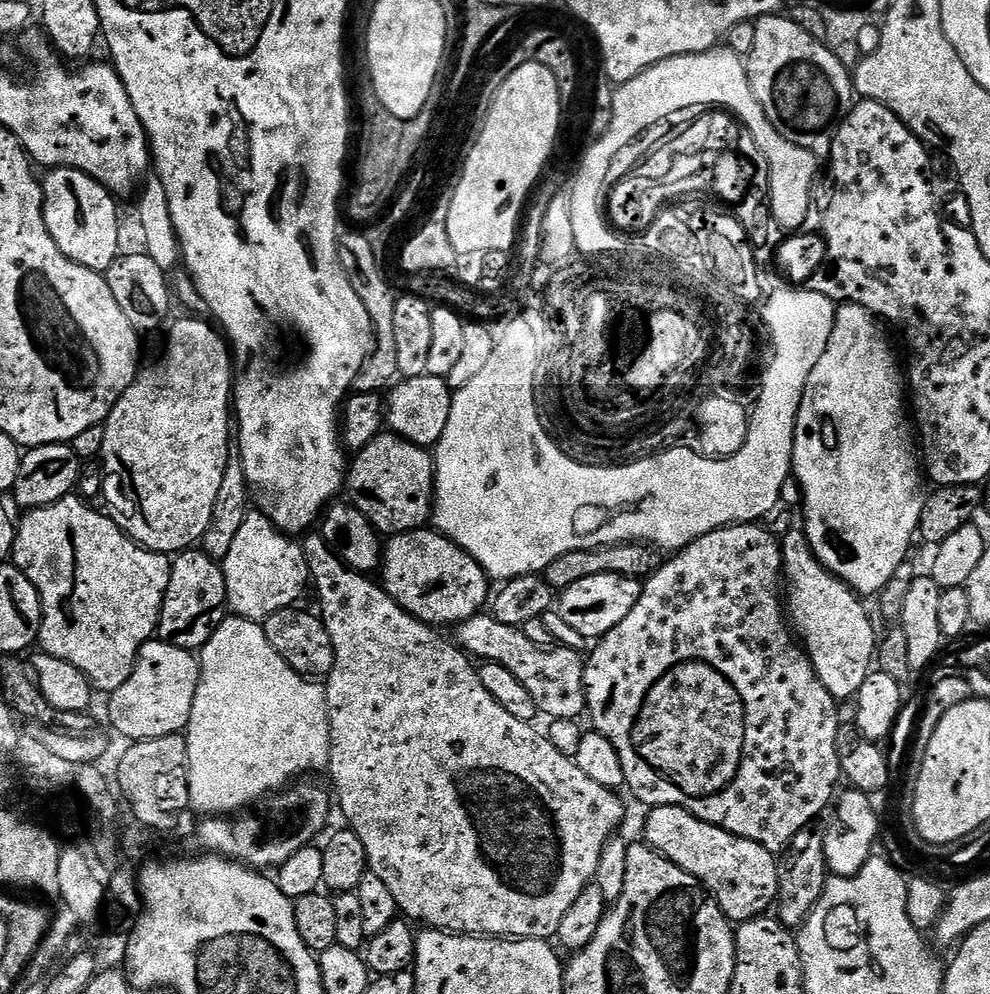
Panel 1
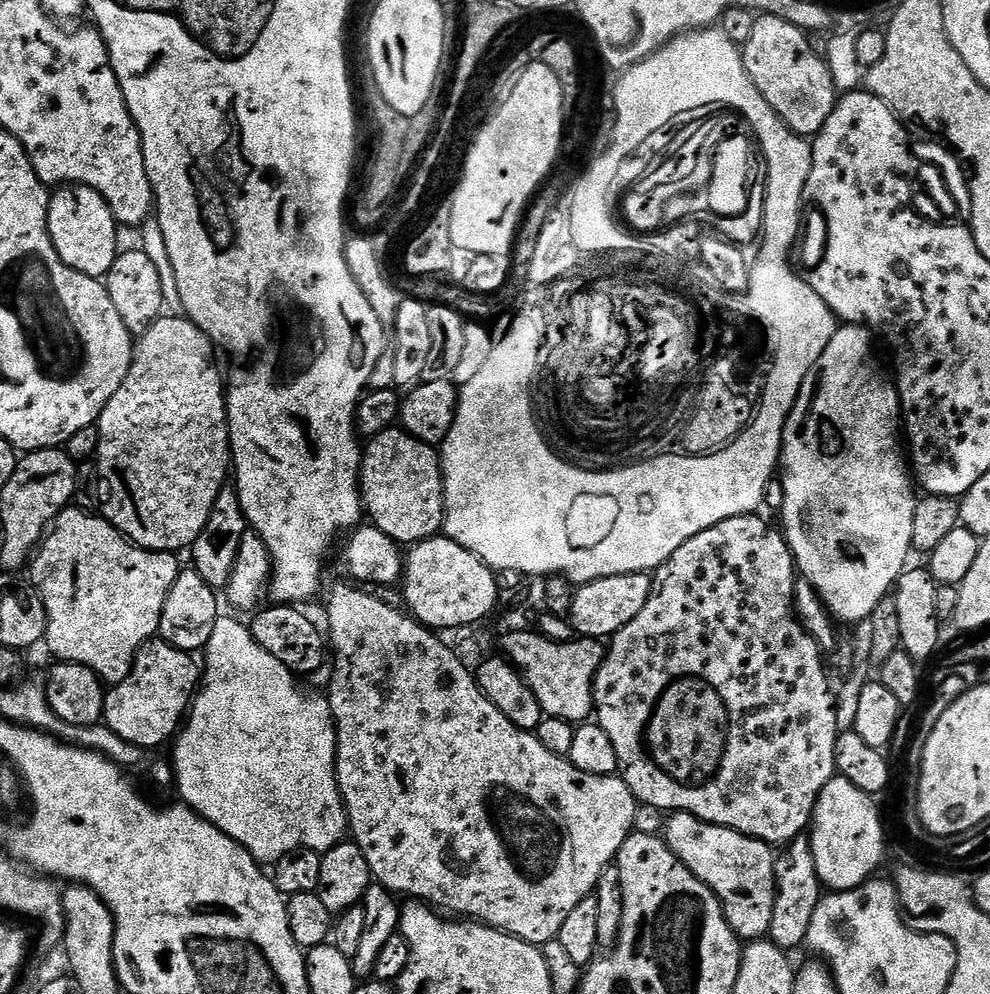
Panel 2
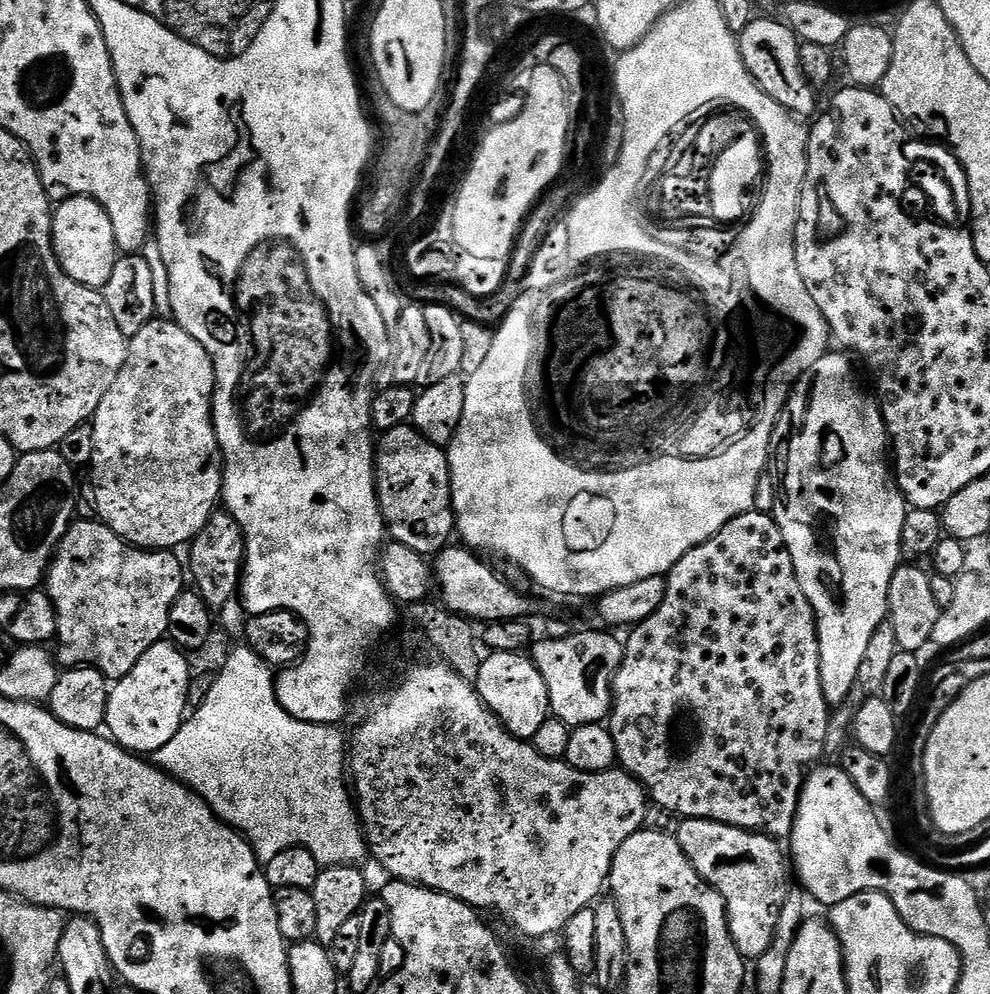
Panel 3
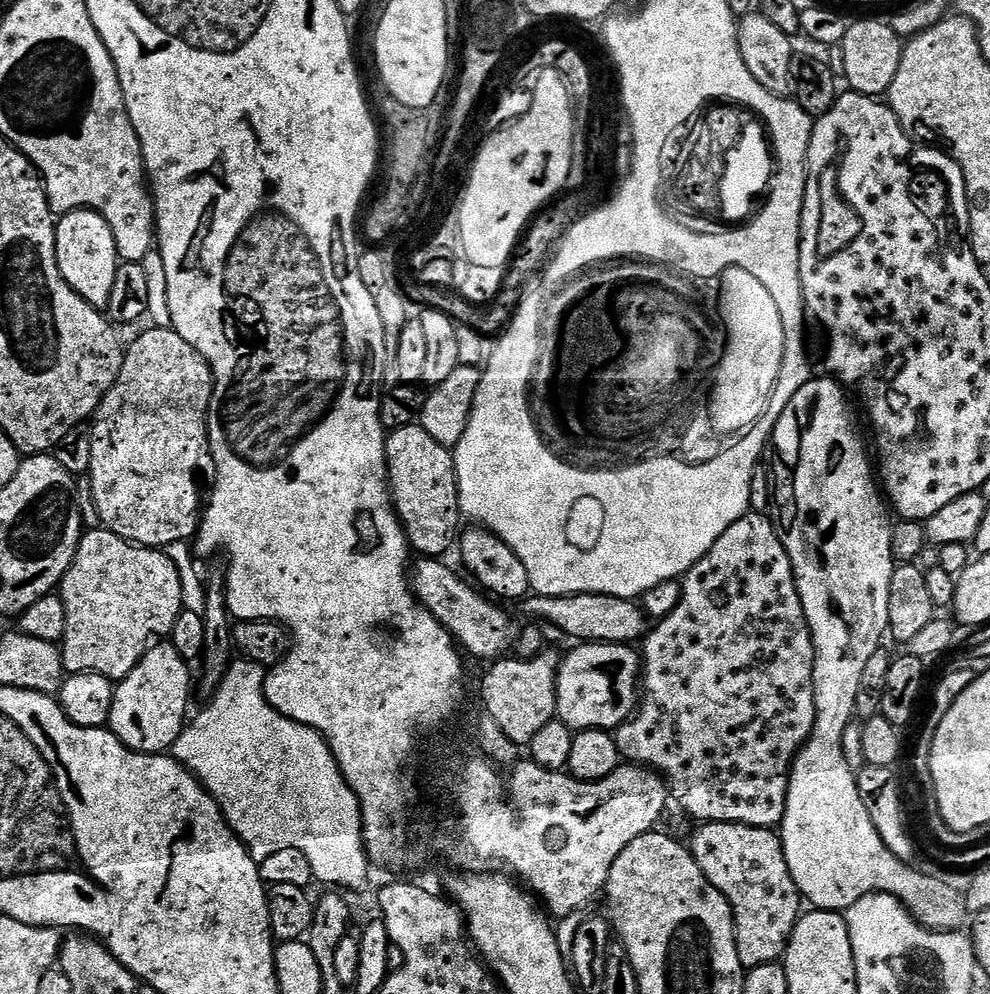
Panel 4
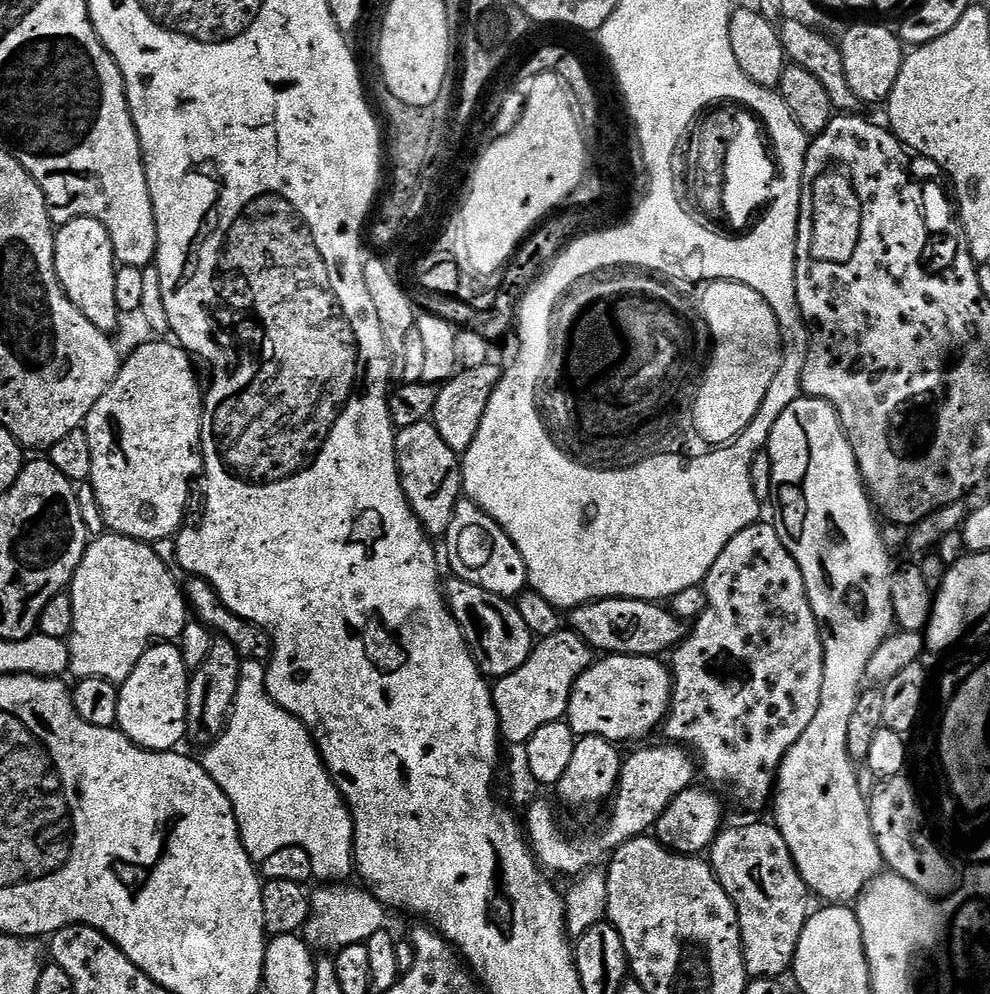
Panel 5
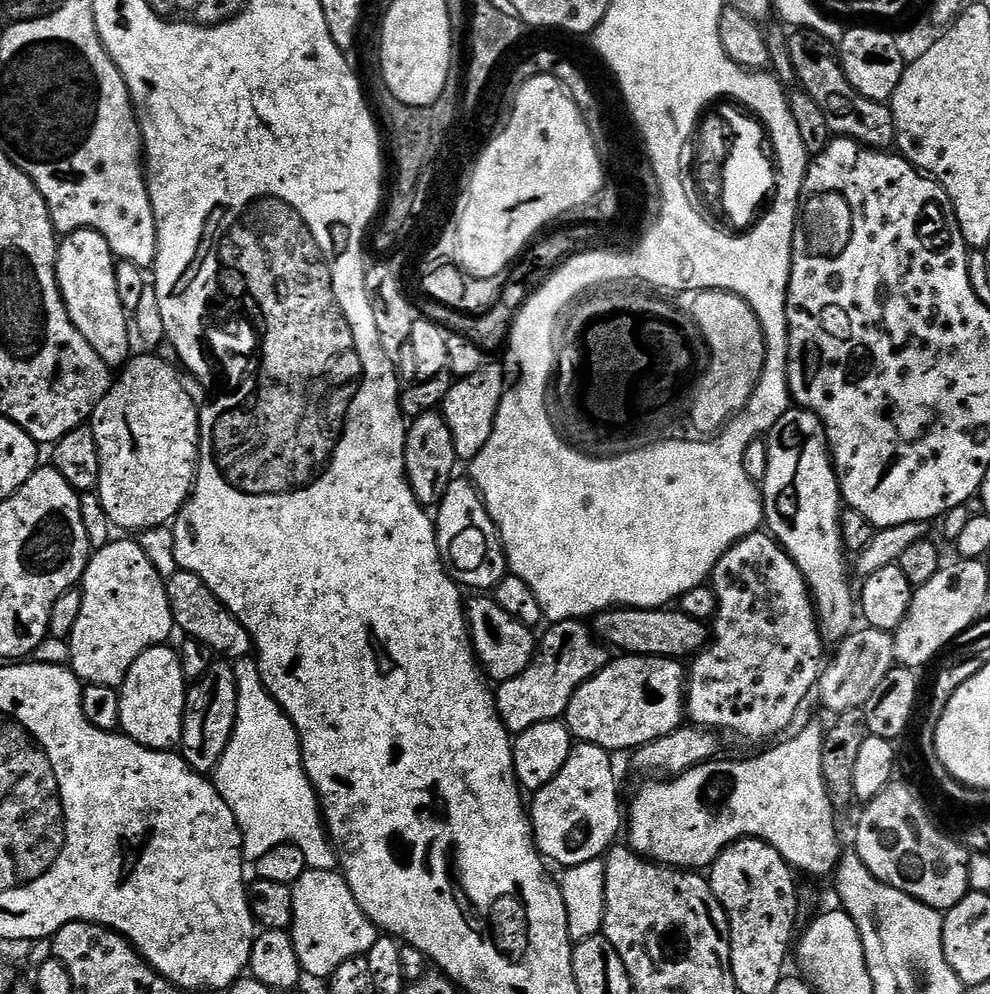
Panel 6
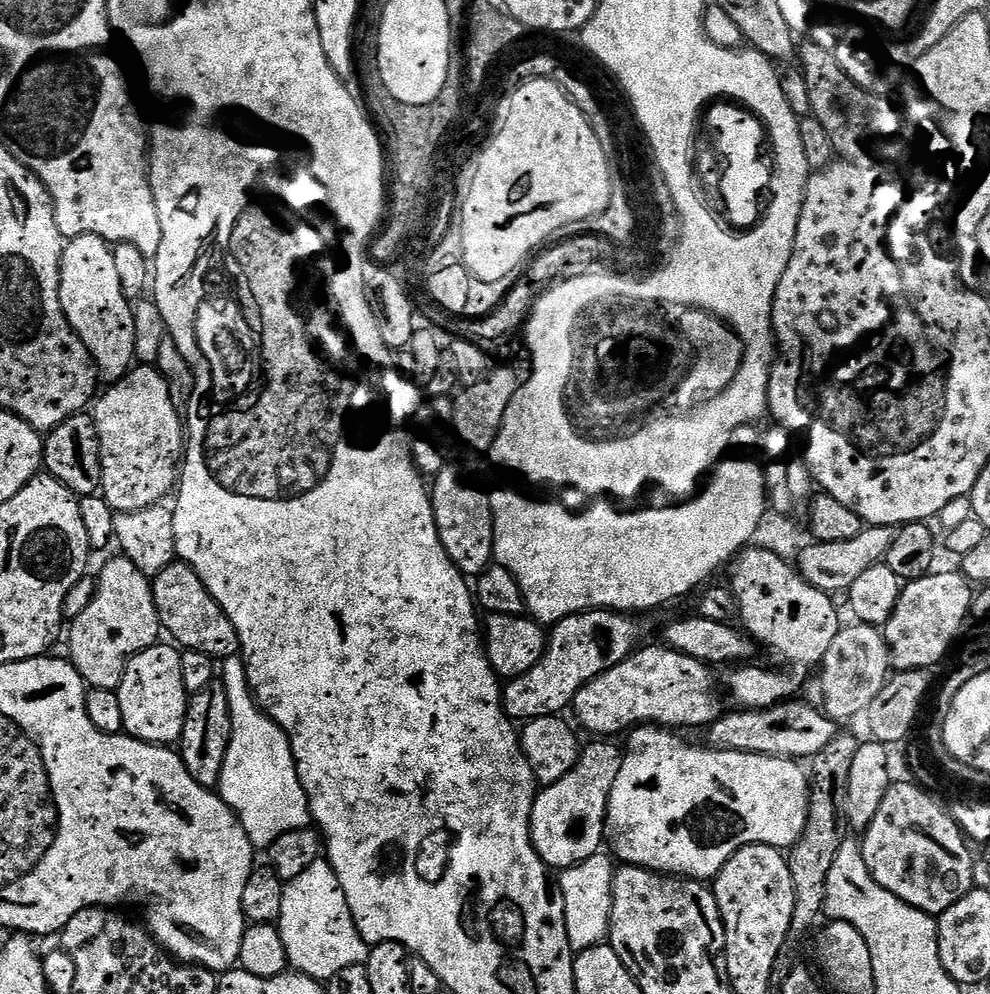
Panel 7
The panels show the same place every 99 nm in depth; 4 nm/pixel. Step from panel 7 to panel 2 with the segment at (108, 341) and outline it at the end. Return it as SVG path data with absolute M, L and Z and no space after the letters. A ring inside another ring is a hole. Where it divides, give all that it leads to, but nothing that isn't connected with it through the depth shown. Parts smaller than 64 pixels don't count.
M85 184L60 186L51 193L48 202L48 233L66 266L87 276L107 277L118 255L116 248L118 225L108 203Z

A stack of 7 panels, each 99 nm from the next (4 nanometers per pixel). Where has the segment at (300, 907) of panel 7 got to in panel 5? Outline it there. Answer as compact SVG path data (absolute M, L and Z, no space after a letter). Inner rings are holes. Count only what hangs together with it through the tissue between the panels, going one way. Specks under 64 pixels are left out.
M332 882L320 886L310 896L310 908L313 914L304 927L304 937L316 950L339 951L348 945L367 943L374 934L383 931L386 924L386 909L372 893L359 885L350 887L344 882Z

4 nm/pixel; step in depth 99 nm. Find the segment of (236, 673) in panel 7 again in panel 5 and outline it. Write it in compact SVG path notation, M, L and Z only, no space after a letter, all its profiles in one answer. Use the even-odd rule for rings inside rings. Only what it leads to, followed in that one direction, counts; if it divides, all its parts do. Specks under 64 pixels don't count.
M245 660L241 663L240 681L232 703L232 713L228 716L222 735L203 749L204 769L210 774L210 778L214 778L214 782L218 782L224 796L230 798L242 846L252 861L270 858L270 854L286 846L298 846L306 850L306 854L310 854L312 875L317 881L347 881L347 876L354 872L352 812L338 786L332 781L332 775L324 765L324 759L320 757L311 732L301 720L295 720L268 696L268 687L264 685L265 671L265 665L261 661Z

